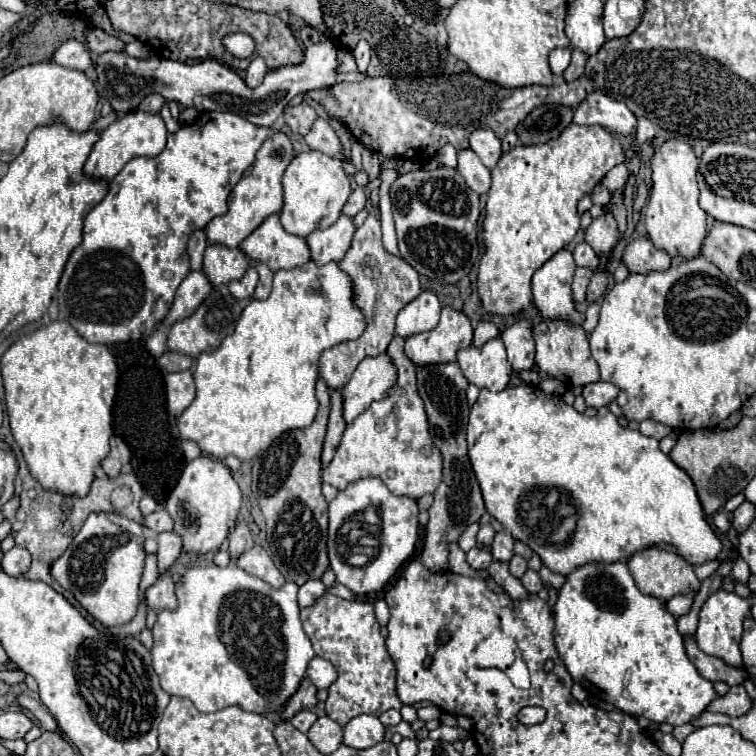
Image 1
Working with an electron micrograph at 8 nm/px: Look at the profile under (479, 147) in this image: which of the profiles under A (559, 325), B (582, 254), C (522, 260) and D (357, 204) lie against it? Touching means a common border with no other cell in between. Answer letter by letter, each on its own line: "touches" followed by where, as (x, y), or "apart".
A: apart
B: apart
C: touches (497, 161)
D: apart

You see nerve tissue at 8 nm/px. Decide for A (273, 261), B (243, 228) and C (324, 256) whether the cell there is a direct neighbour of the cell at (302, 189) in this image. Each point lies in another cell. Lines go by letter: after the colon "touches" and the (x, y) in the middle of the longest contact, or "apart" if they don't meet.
A: touches (286, 230)
B: touches (282, 184)
C: touches (323, 228)

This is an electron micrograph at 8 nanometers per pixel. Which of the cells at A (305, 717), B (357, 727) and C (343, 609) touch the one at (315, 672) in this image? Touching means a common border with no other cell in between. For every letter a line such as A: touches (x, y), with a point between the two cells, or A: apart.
A: apart
B: apart
C: touches (332, 665)

